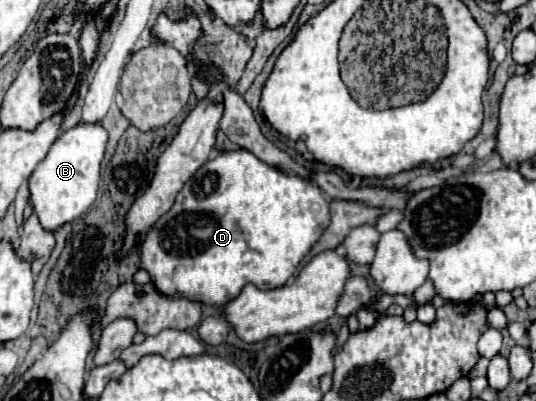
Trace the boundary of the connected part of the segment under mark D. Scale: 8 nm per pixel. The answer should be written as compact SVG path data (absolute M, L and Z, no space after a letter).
M247 149L225 151L197 169L177 195L175 205L149 229L141 243L141 263L161 293L223 307L233 301L247 283L253 283L257 289L285 285L327 225L329 201L317 185L293 173L283 173L277 167L265 165Z

